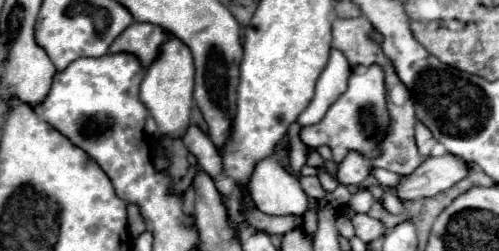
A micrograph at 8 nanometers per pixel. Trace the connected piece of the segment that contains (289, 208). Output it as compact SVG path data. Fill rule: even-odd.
M268 156L254 166L246 186L256 208L264 214L304 216L308 208L308 198L302 192L298 178L288 174L274 156Z

